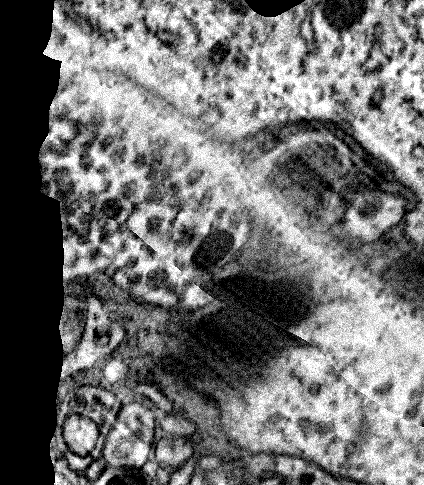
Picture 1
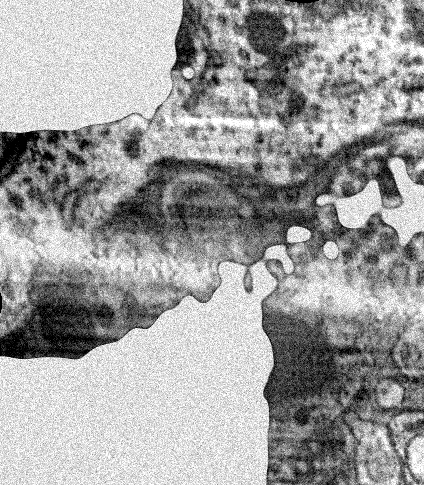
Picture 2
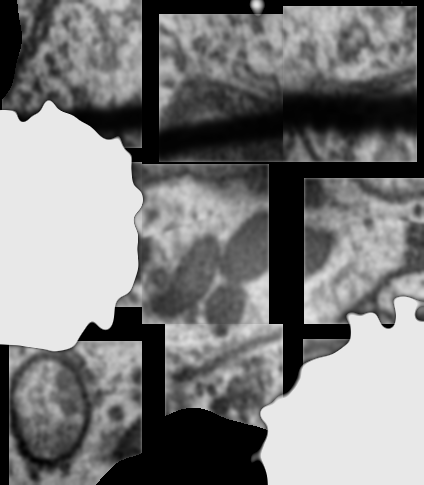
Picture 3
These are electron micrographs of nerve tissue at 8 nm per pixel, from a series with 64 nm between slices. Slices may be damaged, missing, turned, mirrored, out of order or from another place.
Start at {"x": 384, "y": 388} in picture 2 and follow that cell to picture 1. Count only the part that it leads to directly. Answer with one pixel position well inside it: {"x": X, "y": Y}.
{"x": 115, "y": 371}

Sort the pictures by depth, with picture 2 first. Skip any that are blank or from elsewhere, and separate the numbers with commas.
2, 1, 3

